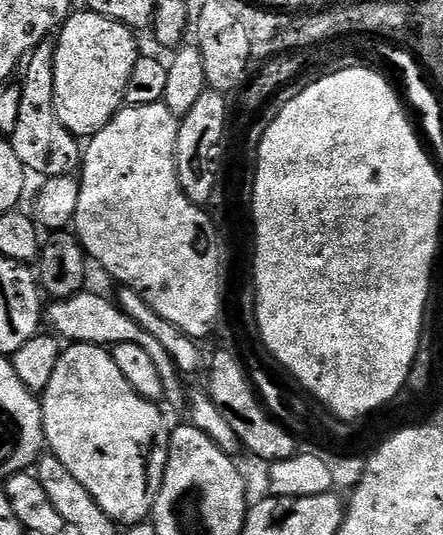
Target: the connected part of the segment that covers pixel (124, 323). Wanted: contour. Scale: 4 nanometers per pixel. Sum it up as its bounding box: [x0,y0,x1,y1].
[46,290,188,408]

